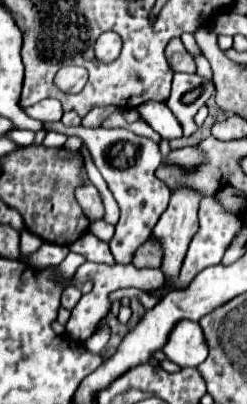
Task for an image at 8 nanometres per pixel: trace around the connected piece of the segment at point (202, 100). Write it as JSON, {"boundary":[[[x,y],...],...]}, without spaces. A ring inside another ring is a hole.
{"boundary":[[[175,73],[173,75],[173,87],[171,97],[167,99],[167,107],[175,113],[183,127],[183,135],[191,135],[197,131],[197,125],[193,123],[193,115],[207,103],[209,97],[215,95],[215,83],[203,81],[197,73]]]}

